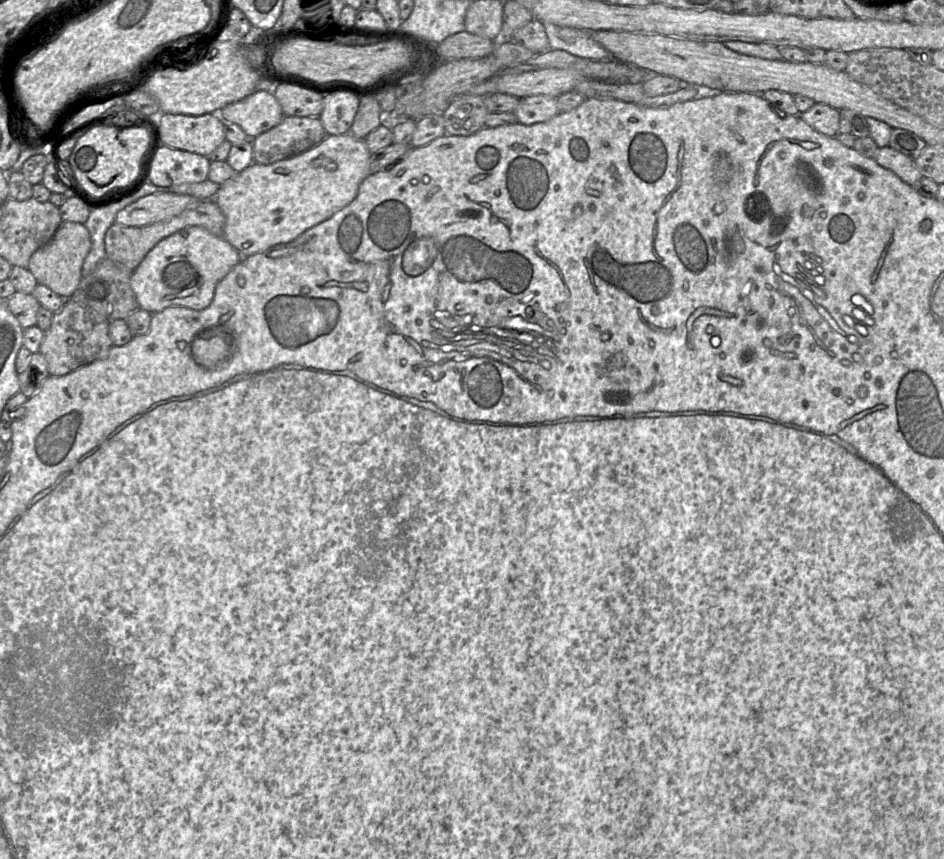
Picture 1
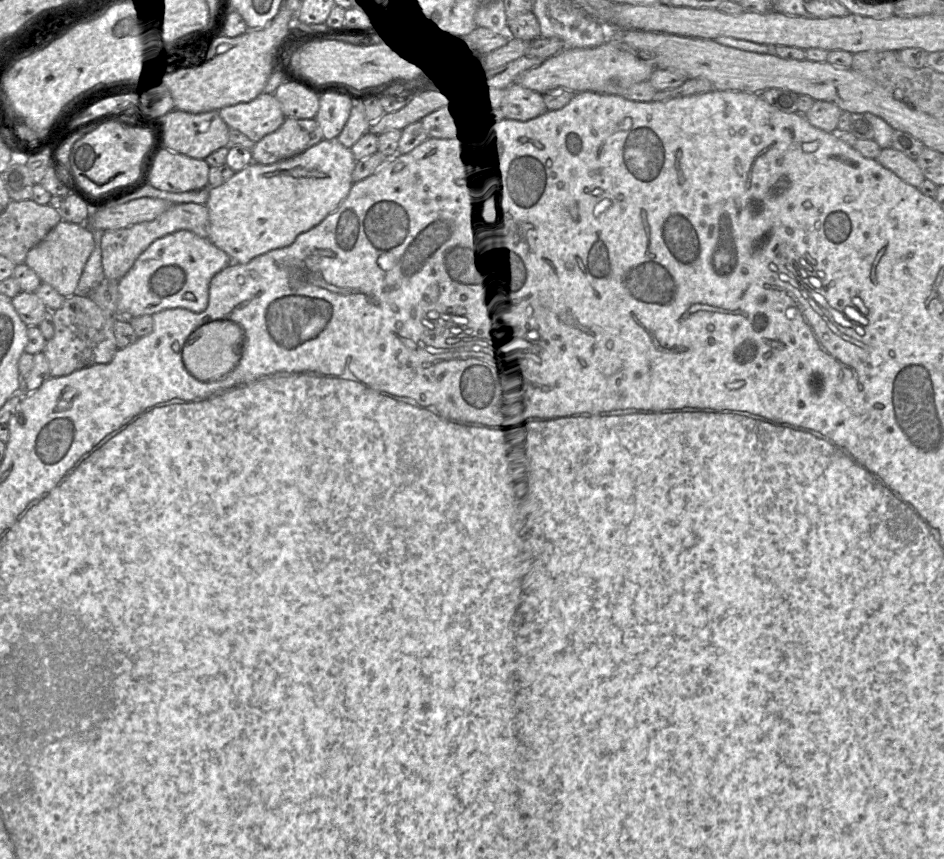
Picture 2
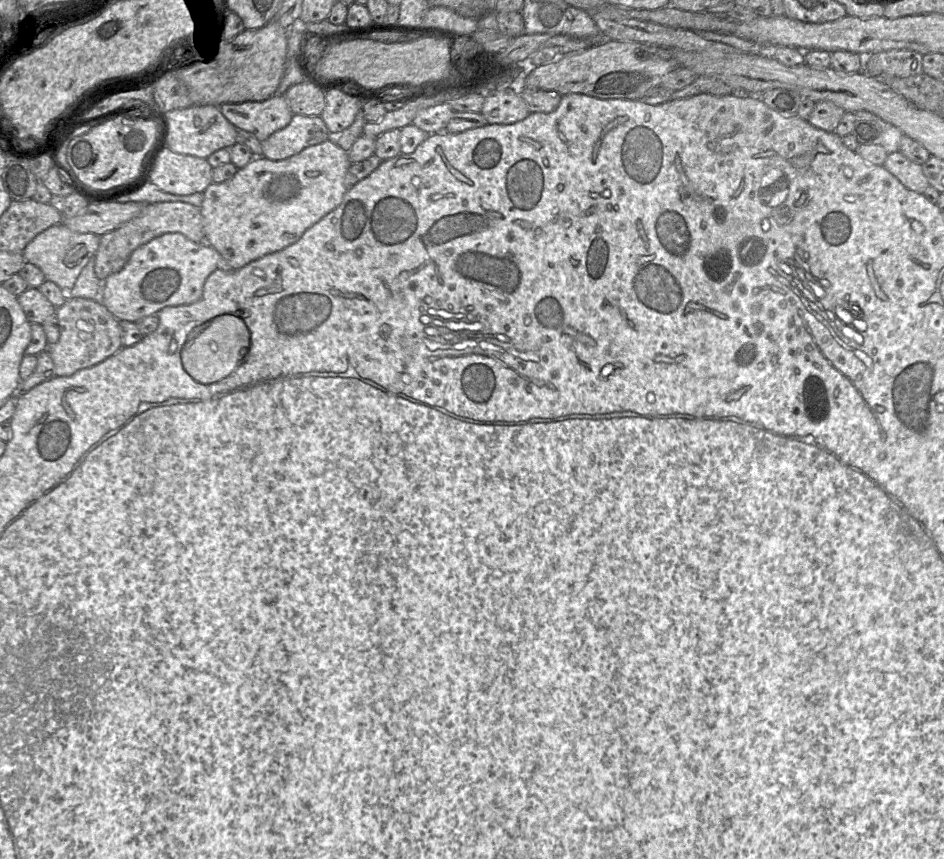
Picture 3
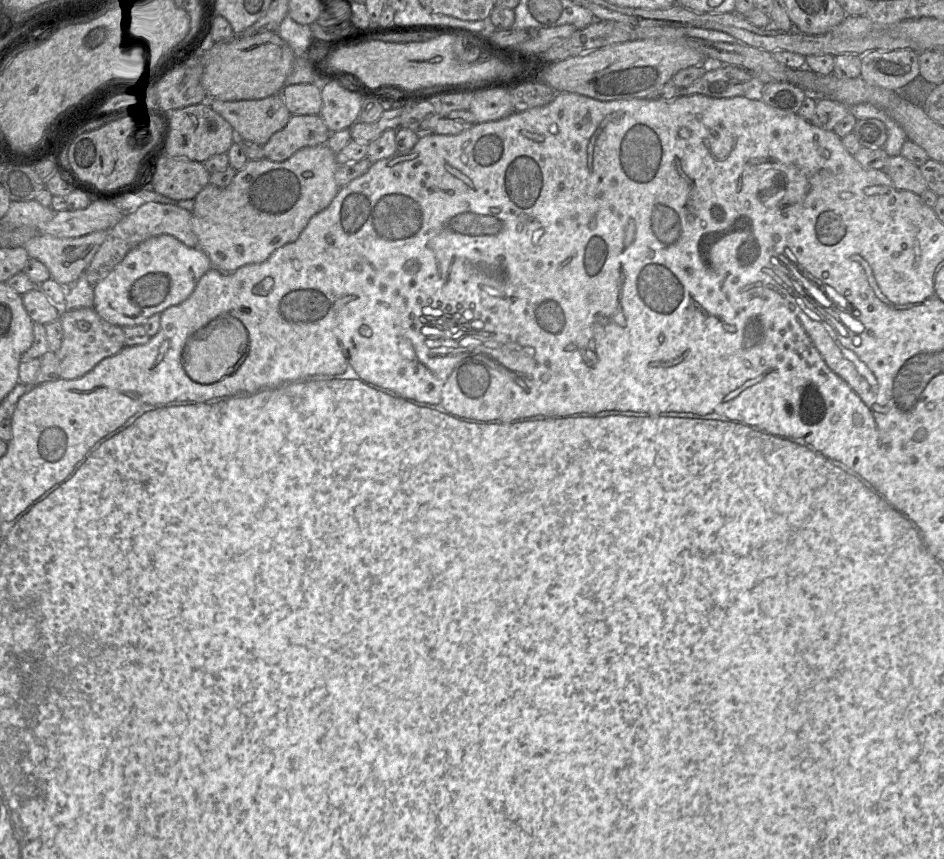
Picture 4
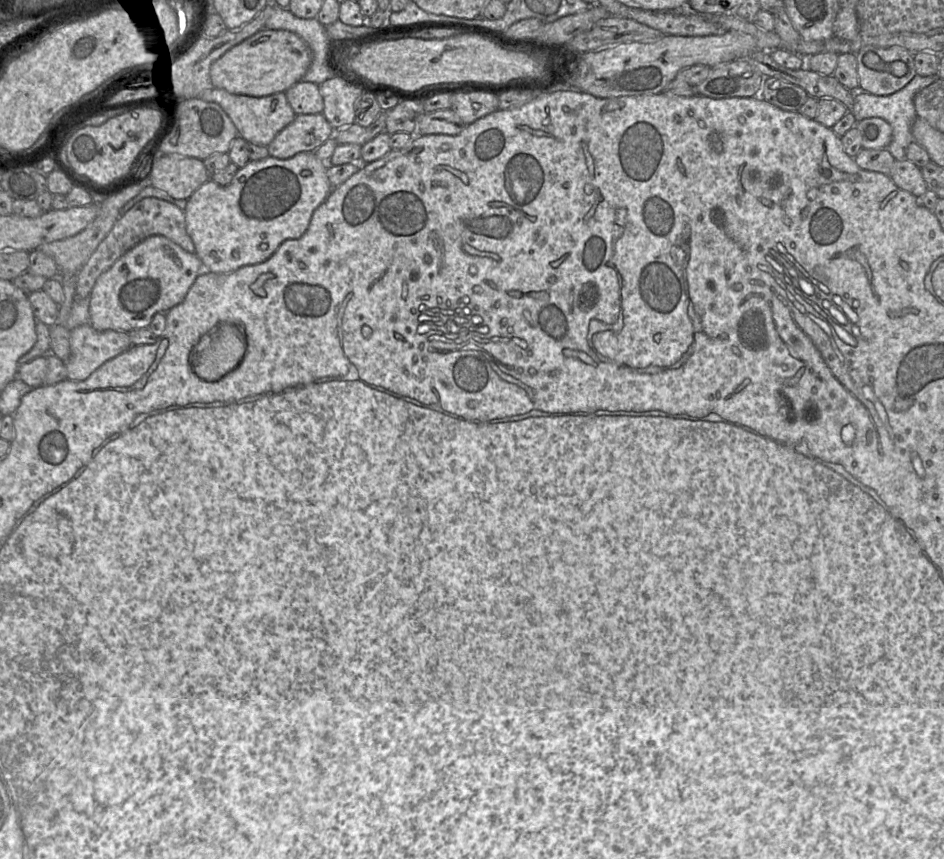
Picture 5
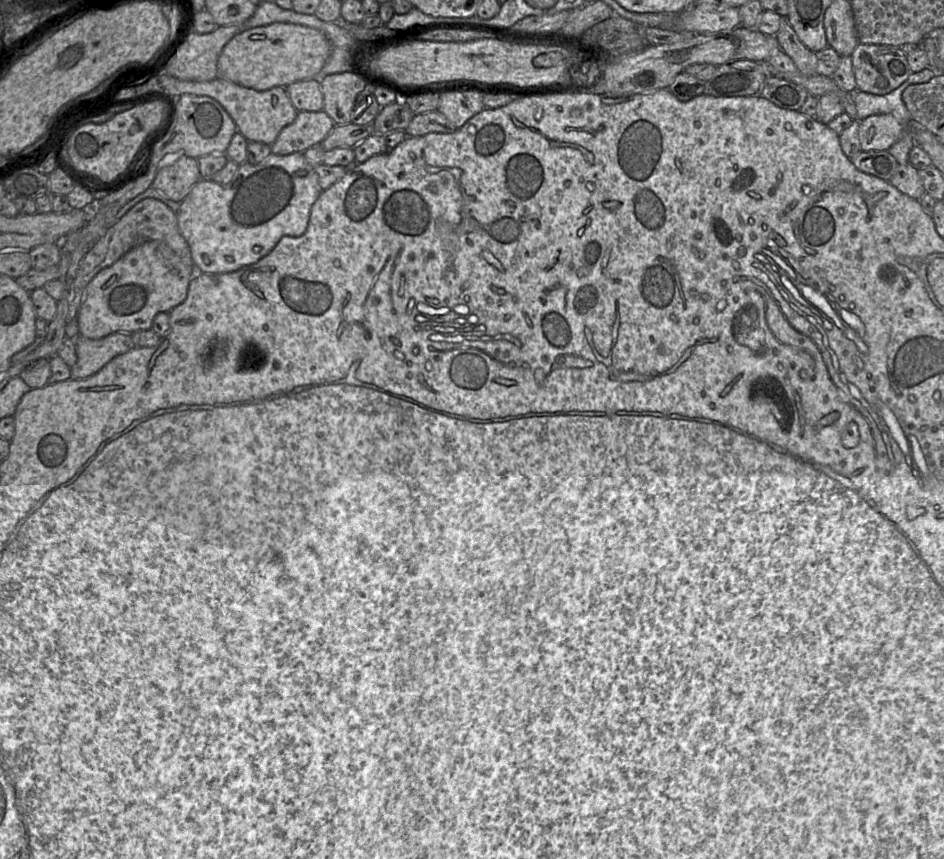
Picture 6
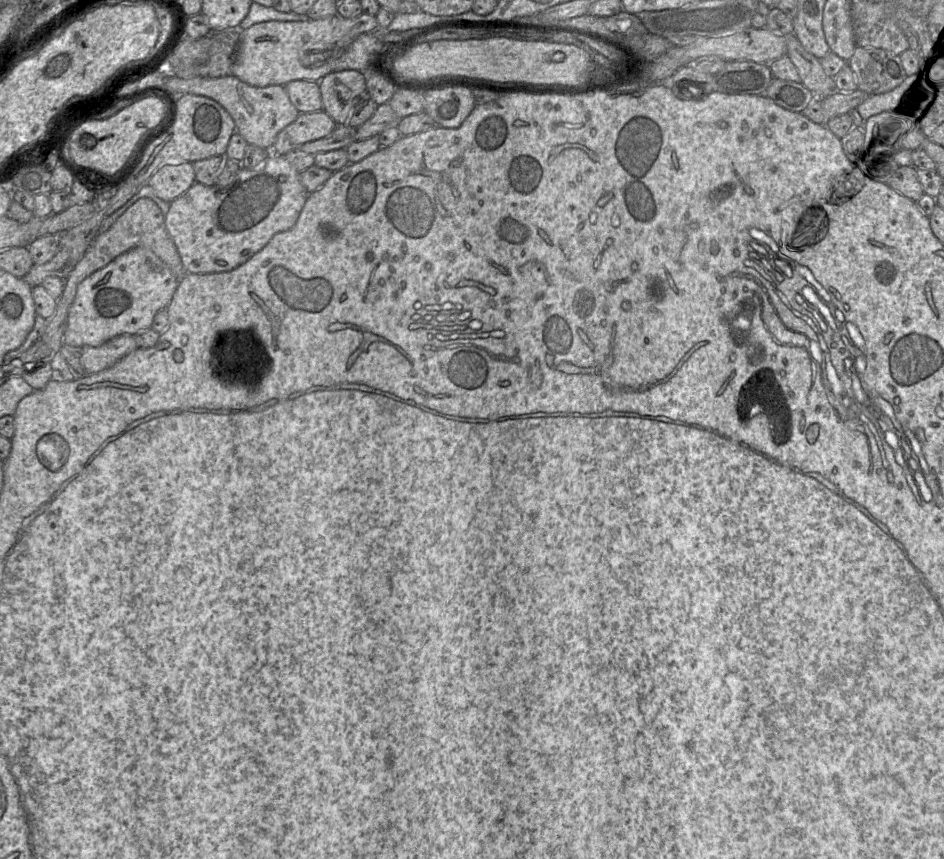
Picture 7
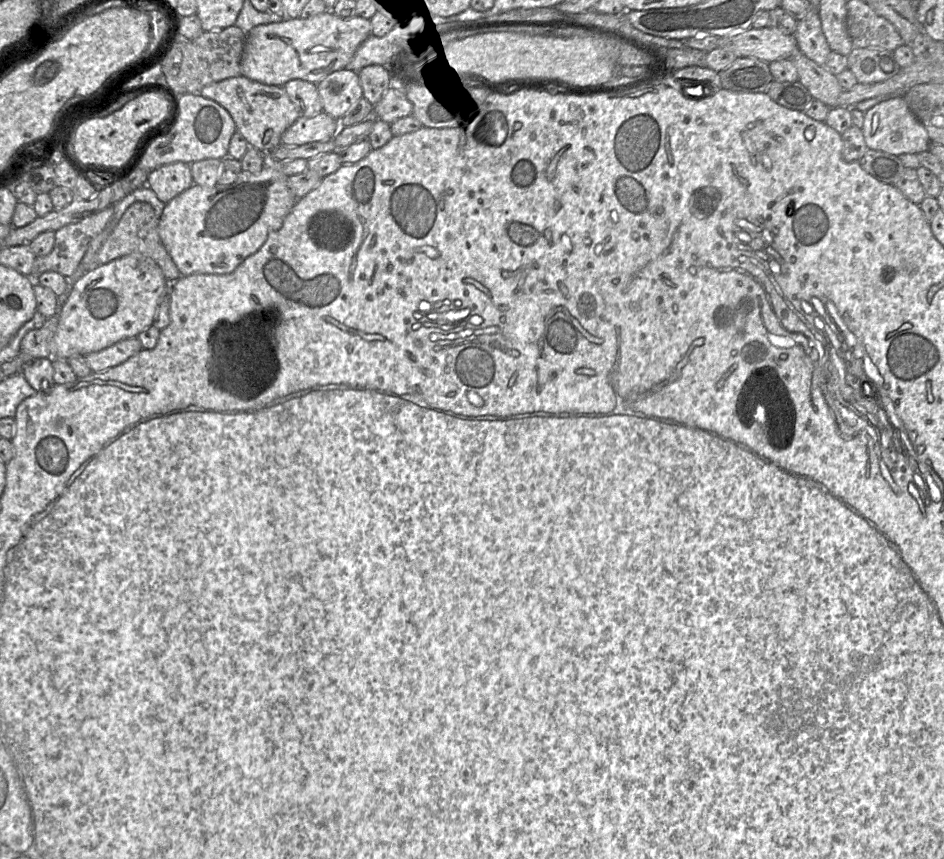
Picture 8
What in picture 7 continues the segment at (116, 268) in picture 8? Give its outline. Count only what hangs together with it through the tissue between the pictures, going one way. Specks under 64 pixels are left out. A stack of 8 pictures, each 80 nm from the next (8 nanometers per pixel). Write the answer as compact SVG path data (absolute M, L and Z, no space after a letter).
M135 247L85 278L68 311L63 344L99 347L123 334L137 335L152 328L158 311L170 303L179 280L152 250Z

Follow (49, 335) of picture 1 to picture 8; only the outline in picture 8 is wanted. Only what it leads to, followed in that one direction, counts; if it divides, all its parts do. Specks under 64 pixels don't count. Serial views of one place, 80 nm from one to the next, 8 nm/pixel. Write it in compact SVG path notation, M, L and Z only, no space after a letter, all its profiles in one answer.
M133 337L121 340L99 352L87 354L85 358L92 372L102 372L124 363L142 349L139 339Z

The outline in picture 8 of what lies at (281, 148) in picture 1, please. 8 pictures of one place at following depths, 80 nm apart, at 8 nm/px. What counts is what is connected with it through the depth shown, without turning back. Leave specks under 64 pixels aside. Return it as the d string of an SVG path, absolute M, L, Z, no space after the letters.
M324 111L313 117L300 116L281 136L281 145L299 146L333 139L341 124Z

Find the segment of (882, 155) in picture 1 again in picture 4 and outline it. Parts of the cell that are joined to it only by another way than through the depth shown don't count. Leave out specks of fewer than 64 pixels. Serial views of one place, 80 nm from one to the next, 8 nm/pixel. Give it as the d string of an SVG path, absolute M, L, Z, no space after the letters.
M900 154L889 156L882 170L898 189L912 191L917 195L928 189L920 168Z

